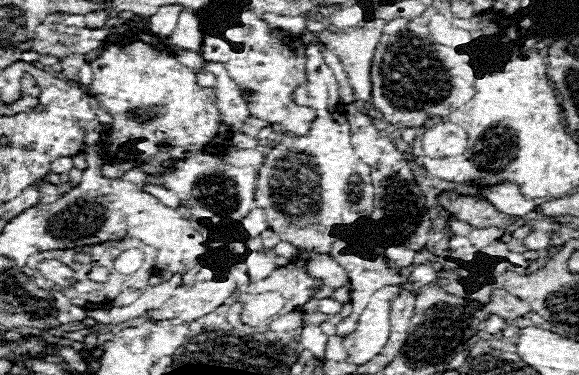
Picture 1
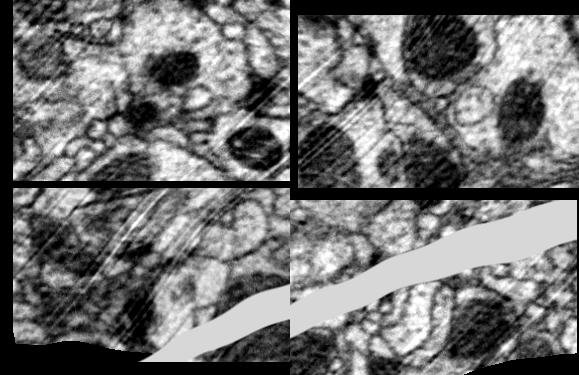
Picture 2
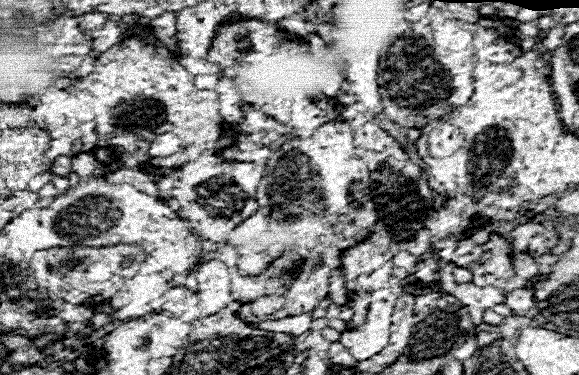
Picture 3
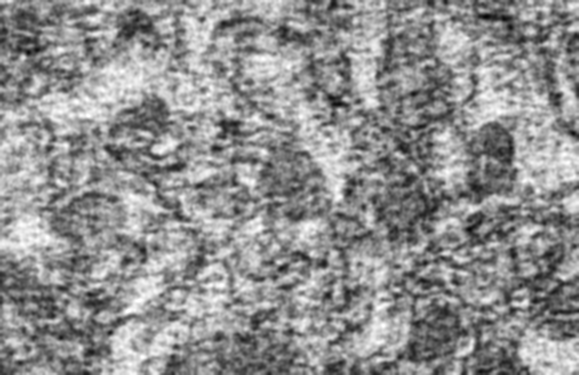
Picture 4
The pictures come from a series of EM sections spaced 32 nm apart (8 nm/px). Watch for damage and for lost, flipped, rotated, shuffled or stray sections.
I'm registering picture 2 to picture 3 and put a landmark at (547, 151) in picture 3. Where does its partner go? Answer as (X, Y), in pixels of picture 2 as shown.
(575, 108)

